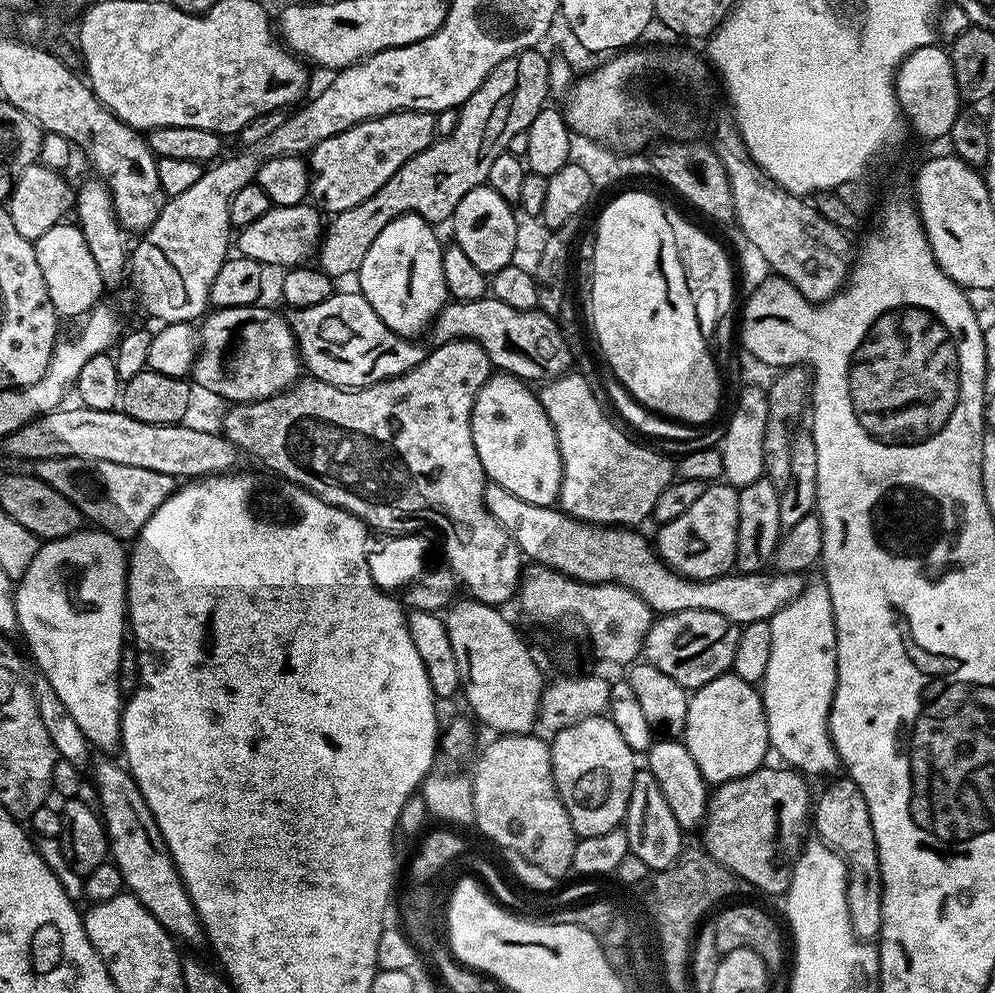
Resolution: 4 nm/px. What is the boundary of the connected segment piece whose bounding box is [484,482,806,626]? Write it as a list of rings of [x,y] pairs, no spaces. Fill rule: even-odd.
[[[488,482],[484,485],[484,505],[486,510],[499,524],[512,535],[512,541],[516,543],[521,553],[531,563],[544,564],[548,568],[558,570],[575,580],[581,580],[587,584],[621,584],[630,590],[637,592],[640,597],[651,606],[653,613],[665,614],[684,610],[708,610],[716,614],[722,614],[730,622],[743,626],[750,622],[771,621],[778,610],[782,610],[798,594],[802,594],[806,583],[805,577],[799,572],[782,572],[779,570],[765,570],[763,572],[733,571],[731,574],[715,576],[709,580],[690,580],[668,567],[659,556],[656,549],[644,536],[639,536],[636,530],[628,526],[605,526],[603,524],[588,524],[584,520],[575,520],[567,512],[556,506],[534,506],[522,502],[510,490],[502,486]]]

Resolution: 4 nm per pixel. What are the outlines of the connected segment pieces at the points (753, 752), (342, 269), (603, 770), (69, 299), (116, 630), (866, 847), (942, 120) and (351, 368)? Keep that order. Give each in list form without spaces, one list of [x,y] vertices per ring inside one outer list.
[[[731,670],[723,676],[714,678],[701,688],[695,689],[688,697],[682,743],[686,746],[686,750],[690,750],[690,758],[698,762],[698,770],[702,770],[704,779],[709,785],[725,784],[734,778],[742,778],[758,770],[767,761],[764,759],[770,756],[766,710],[761,689],[757,685],[738,678]]]
[[[527,48],[502,61],[486,77],[482,86],[478,86],[478,90],[474,90],[474,94],[470,94],[466,103],[460,105],[456,113],[456,128],[449,136],[433,140],[429,148],[414,154],[414,158],[410,158],[410,162],[401,166],[392,175],[390,182],[386,182],[386,186],[382,186],[382,190],[378,190],[373,196],[366,198],[366,202],[362,202],[350,210],[335,213],[329,219],[332,220],[329,224],[327,221],[318,245],[320,271],[325,272],[329,278],[348,276],[351,272],[352,275],[359,273],[362,258],[366,254],[366,250],[370,250],[374,238],[378,238],[382,229],[399,216],[409,214],[420,216],[433,226],[440,226],[443,220],[444,223],[451,221],[458,202],[462,202],[462,198],[466,198],[466,194],[470,194],[470,190],[481,187],[487,181],[494,158],[498,158],[508,151],[510,138],[514,138],[514,134],[527,132],[530,122],[534,122],[540,109],[549,103],[547,72],[548,56],[540,53],[540,50],[536,48]]]
[[[607,715],[583,716],[582,719],[566,726],[561,732],[551,737],[552,777],[560,795],[566,814],[570,814],[570,822],[574,826],[577,837],[606,834],[625,823],[630,802],[630,786],[634,782],[634,774],[638,770],[637,753],[626,746],[622,734],[618,734],[618,726]]]
[[[68,223],[55,224],[34,243],[38,266],[42,270],[42,279],[46,282],[46,294],[50,294],[50,302],[56,307],[61,317],[77,316],[80,318],[96,307],[103,297],[100,295],[105,295],[106,289],[82,230],[75,223]]]
[[[81,530],[61,540],[41,543],[24,576],[14,588],[16,623],[19,635],[24,635],[32,656],[36,659],[39,675],[54,686],[54,694],[62,698],[62,706],[70,710],[78,730],[93,749],[116,748],[120,742],[120,713],[122,693],[118,686],[120,654],[125,651],[126,589],[128,562],[126,548],[108,532]]]
[[[841,778],[841,780],[833,779],[831,782],[833,784],[828,784],[824,788],[824,793],[818,796],[818,799],[814,804],[814,832],[818,835],[819,843],[825,844],[827,848],[831,848],[832,851],[837,852],[838,855],[844,859],[844,865],[848,867],[848,913],[850,914],[850,922],[852,923],[852,930],[856,933],[857,937],[864,942],[872,942],[877,939],[880,935],[880,923],[882,922],[882,902],[880,901],[880,863],[878,862],[878,850],[876,849],[876,843],[874,842],[874,826],[870,822],[870,810],[866,806],[866,798],[862,794],[862,790],[858,790],[858,786],[853,782],[853,780],[847,778]]]
[[[937,46],[914,50],[901,62],[896,70],[896,97],[900,100],[900,111],[907,123],[920,136],[944,136],[952,131],[957,116],[962,112],[960,93],[956,90],[956,79],[952,69],[952,58],[947,51]]]
[[[358,290],[333,291],[322,302],[309,308],[292,308],[290,314],[292,333],[307,375],[335,388],[365,388],[389,380],[421,364],[426,355],[420,342],[390,330]]]

